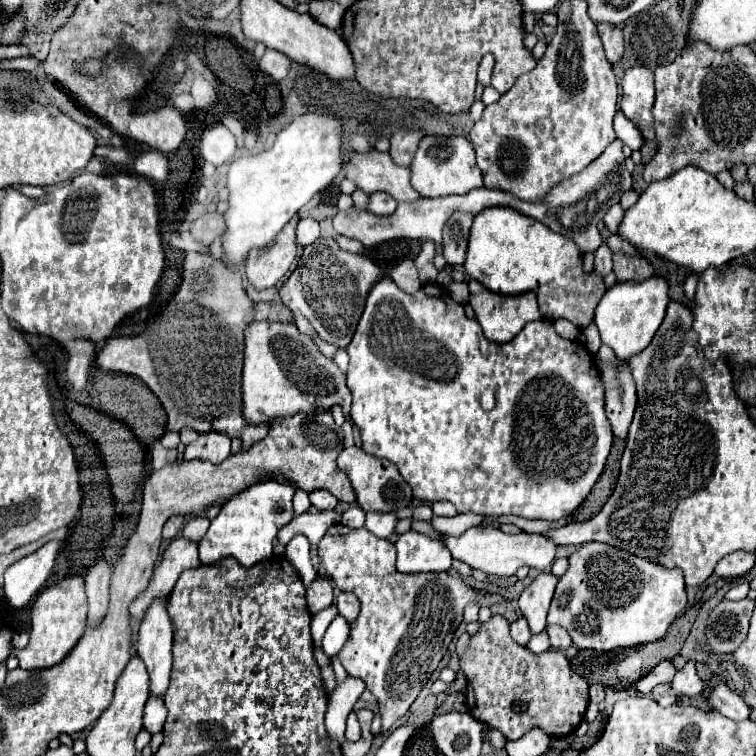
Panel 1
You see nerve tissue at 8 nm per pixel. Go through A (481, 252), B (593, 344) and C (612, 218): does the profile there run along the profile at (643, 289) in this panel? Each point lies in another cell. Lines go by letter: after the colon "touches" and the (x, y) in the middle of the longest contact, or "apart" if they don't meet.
A: touches (597, 304)
B: touches (598, 332)
C: apart

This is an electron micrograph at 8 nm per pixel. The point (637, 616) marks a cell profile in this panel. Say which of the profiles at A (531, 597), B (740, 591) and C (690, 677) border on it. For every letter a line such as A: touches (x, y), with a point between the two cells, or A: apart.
A: touches (551, 601)
B: apart
C: apart

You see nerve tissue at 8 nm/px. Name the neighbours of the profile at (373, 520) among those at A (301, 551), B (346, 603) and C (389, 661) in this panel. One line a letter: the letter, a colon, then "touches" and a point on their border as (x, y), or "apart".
A: apart
B: apart
C: touches (373, 533)

